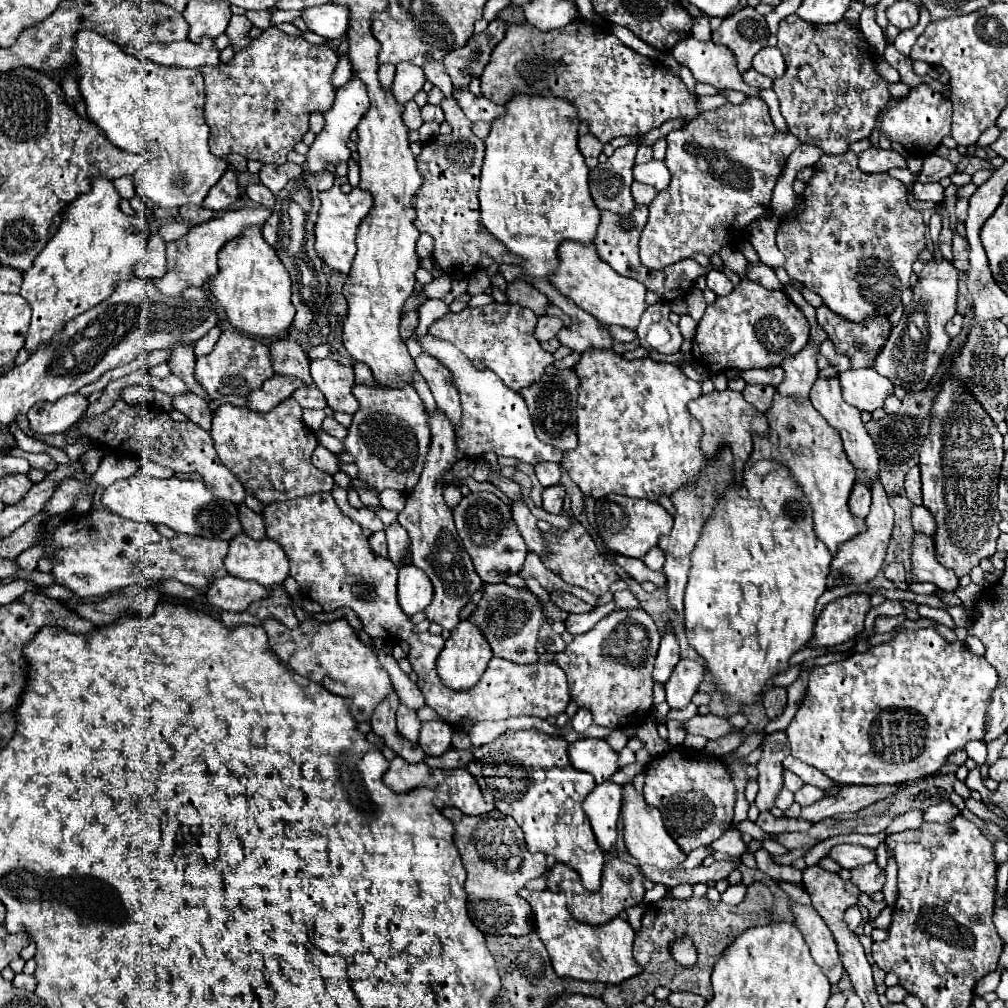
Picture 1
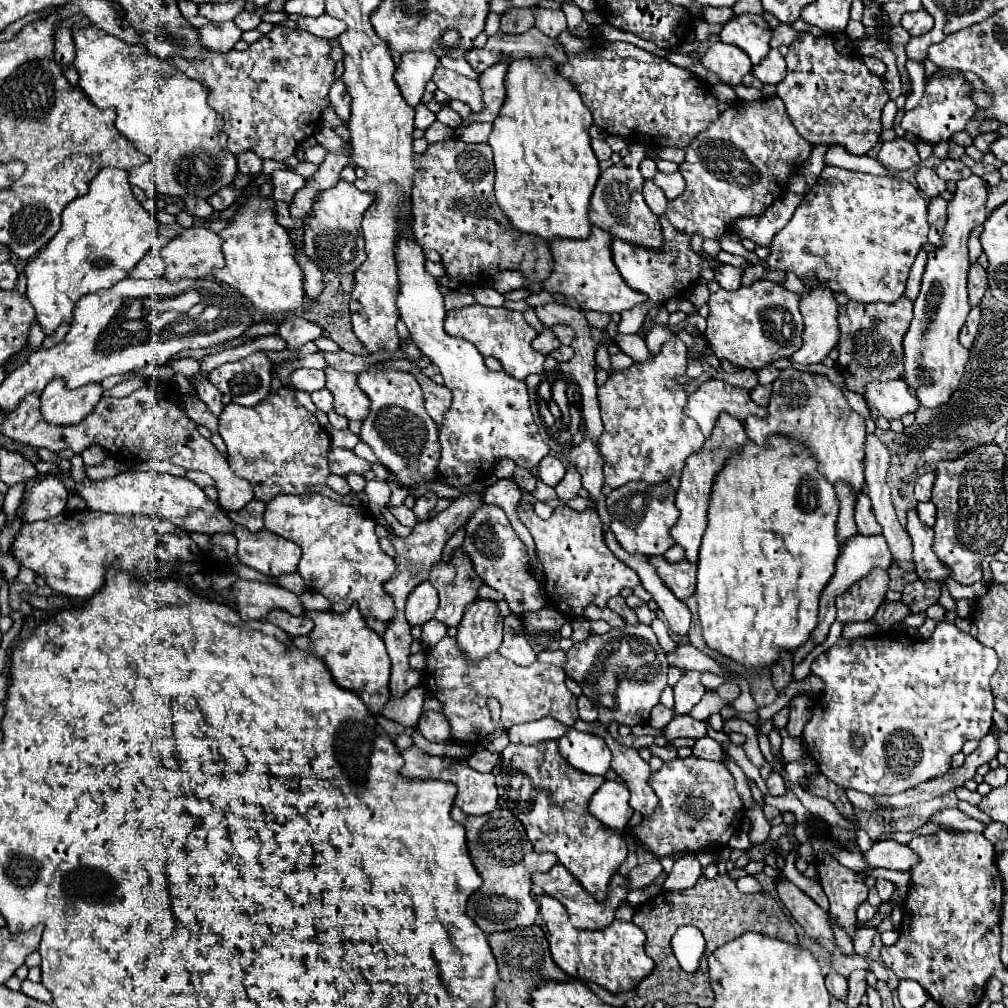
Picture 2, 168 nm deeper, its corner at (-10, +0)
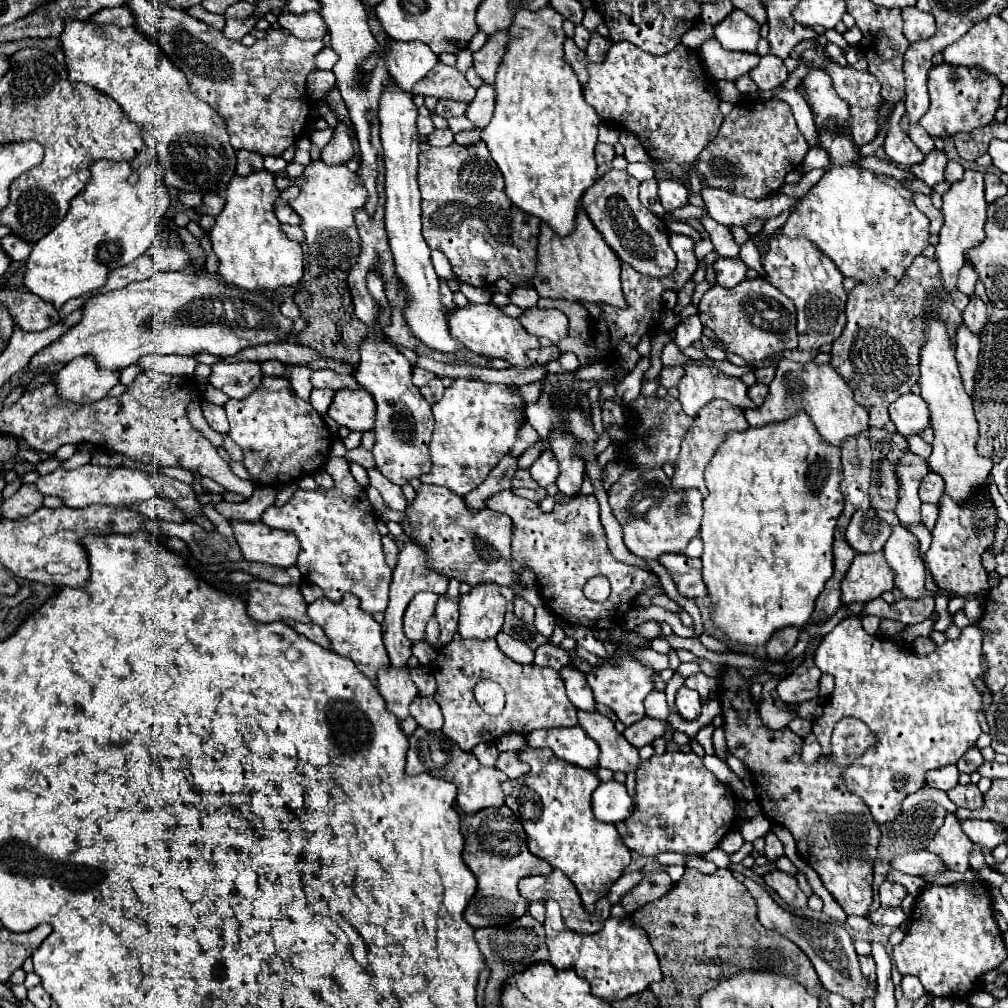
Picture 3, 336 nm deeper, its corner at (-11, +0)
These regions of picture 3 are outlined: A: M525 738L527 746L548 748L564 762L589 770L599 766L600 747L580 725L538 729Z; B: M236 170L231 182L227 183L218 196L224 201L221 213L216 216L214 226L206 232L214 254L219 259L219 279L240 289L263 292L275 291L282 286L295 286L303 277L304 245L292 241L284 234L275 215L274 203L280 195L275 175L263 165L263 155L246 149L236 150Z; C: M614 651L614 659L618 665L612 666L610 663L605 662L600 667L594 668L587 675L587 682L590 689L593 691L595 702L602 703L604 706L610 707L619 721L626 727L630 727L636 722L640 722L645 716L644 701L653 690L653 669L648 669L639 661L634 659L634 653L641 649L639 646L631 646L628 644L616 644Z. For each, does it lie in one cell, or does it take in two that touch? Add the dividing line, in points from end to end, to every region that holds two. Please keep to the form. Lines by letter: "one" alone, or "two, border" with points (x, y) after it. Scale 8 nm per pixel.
A: one
B: two, border (264, 168), (246, 175), (235, 174)
C: one

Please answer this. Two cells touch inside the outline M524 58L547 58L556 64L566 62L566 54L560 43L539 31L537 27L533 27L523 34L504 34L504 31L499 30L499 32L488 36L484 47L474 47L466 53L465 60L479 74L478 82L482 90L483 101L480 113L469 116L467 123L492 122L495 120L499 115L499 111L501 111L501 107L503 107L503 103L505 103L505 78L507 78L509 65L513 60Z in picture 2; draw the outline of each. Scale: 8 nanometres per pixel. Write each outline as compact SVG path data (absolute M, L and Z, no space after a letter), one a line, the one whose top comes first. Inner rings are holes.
M537 27L523 34L504 34L504 31L499 30L488 36L484 47L474 47L467 52L465 60L480 74L504 61L506 56L512 56L513 60L547 58L556 64L566 62L566 54L560 43L539 31Z
M506 56L504 61L496 63L479 74L478 82L482 90L482 110L468 117L467 123L492 122L499 115L506 98L505 78L512 56Z

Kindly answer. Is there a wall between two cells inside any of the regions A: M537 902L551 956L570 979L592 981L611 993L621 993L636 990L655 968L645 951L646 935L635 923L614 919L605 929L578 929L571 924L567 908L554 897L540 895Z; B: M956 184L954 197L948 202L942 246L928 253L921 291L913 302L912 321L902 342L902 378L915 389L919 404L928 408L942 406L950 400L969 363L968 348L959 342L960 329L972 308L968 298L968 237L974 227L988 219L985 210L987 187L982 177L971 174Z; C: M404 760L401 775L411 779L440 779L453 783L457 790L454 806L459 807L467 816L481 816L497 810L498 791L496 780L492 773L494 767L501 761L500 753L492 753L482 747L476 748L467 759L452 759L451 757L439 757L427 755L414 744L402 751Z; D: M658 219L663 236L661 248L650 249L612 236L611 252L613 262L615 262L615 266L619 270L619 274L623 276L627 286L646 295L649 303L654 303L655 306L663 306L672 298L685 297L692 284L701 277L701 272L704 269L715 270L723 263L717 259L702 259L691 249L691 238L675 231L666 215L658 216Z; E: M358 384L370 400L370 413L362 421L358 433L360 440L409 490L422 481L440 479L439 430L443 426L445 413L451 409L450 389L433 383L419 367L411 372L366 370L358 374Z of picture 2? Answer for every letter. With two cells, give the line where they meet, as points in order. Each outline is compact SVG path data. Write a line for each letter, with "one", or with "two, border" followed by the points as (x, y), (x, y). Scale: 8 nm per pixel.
A: one
B: one
C: two, border (466, 760), (476, 770), (491, 772)
D: one
E: two, border (411, 372), (418, 382), (423, 395), (424, 409), (439, 428)

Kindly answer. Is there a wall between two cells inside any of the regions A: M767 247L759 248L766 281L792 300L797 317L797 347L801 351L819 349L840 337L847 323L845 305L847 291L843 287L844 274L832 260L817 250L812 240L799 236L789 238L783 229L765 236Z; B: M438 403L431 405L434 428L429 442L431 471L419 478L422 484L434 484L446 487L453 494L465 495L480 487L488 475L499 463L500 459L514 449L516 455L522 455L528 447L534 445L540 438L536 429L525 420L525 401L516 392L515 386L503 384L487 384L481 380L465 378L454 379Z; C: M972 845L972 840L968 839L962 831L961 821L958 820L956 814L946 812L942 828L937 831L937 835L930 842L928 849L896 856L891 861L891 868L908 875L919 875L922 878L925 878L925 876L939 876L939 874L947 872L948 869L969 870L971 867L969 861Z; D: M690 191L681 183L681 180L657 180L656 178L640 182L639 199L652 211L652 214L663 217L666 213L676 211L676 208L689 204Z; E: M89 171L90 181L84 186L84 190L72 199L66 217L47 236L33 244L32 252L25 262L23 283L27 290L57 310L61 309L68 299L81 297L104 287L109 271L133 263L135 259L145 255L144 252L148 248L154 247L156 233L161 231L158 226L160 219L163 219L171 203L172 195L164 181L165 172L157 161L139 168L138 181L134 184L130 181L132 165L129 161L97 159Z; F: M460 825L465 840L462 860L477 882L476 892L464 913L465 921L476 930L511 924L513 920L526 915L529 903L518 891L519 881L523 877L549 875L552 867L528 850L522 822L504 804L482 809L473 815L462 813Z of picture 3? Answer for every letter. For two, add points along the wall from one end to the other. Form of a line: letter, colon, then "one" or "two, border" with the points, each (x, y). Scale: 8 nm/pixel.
A: one
B: two, border (524, 419), (518, 427), (512, 448)
C: two, border (926, 850), (937, 854), (948, 868)
D: two, border (658, 180), (657, 193), (659, 202), (667, 212)
E: one
F: one

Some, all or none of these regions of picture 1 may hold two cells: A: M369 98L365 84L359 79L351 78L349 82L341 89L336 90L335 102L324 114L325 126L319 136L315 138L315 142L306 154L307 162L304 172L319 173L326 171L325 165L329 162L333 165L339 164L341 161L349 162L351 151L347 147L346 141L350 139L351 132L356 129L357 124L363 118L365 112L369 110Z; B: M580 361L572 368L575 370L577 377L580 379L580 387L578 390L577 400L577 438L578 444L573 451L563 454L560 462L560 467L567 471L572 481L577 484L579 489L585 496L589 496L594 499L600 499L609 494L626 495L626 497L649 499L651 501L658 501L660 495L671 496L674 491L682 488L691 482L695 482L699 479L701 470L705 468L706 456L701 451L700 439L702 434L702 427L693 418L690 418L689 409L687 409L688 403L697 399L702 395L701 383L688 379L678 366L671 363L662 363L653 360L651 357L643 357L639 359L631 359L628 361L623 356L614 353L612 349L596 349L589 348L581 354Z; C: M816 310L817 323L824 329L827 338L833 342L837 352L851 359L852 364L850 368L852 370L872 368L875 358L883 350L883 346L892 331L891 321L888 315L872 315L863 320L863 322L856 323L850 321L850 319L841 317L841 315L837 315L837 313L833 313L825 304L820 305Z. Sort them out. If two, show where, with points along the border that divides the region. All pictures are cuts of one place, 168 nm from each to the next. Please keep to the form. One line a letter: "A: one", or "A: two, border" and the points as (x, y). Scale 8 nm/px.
A: one
B: one
C: one

